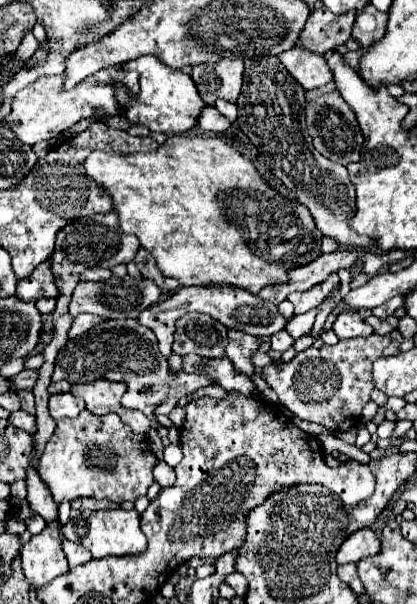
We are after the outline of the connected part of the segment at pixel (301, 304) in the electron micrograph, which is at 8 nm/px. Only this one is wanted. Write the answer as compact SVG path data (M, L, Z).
M334 274L334 276L328 276L322 284L316 284L314 288L310 288L310 290L306 290L306 292L294 292L294 294L290 294L288 300L294 304L294 314L304 314L304 312L308 312L310 308L318 306L318 304L330 294L330 290L332 290L338 282L340 282L340 280L338 280L338 274Z

